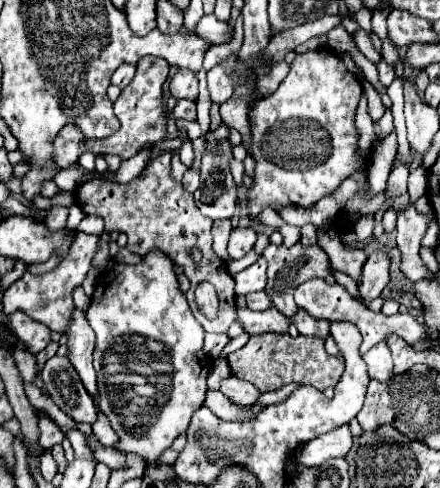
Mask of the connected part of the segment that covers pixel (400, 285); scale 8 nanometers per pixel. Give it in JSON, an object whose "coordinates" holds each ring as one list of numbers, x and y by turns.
{"coordinates":[[396,246,393,247,393,249,391,249,389,256,391,260,391,280,384,290,384,292,386,293,383,294,383,298,413,298,415,292,415,282,412,282,409,279,405,278,403,273,400,270,398,270,400,265,400,253]]}

